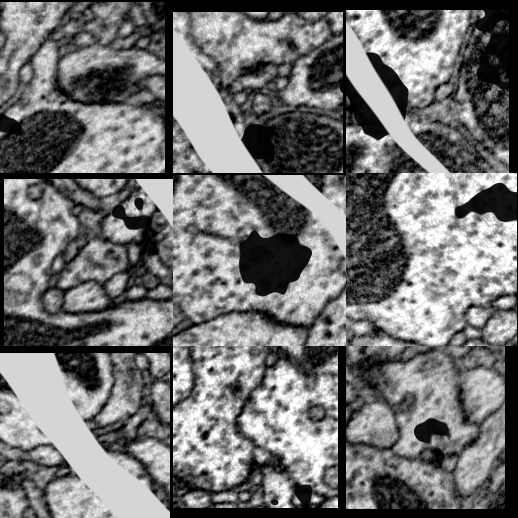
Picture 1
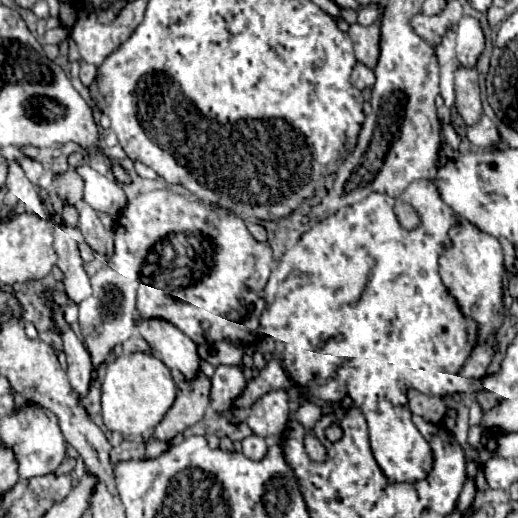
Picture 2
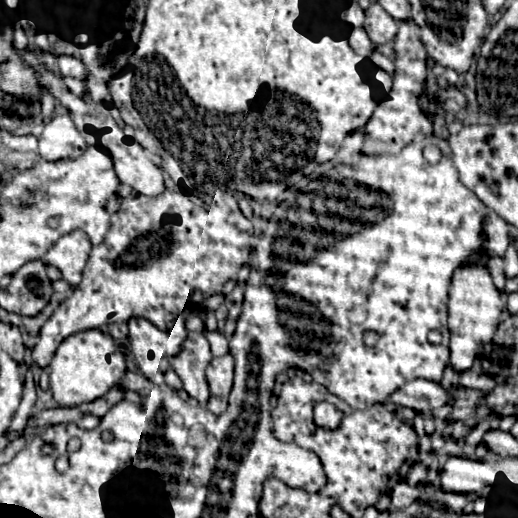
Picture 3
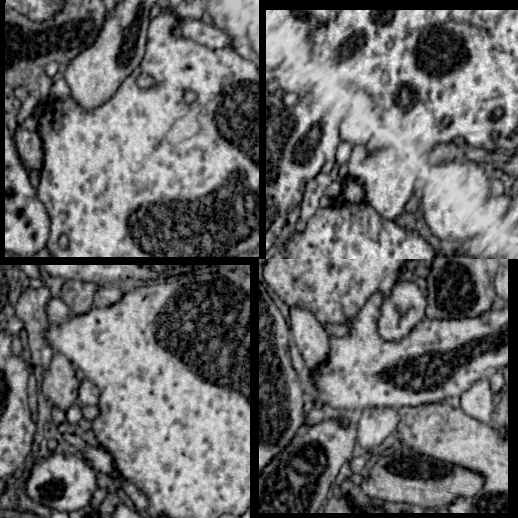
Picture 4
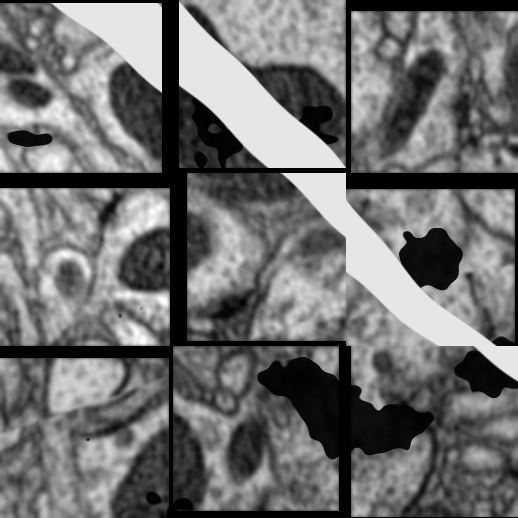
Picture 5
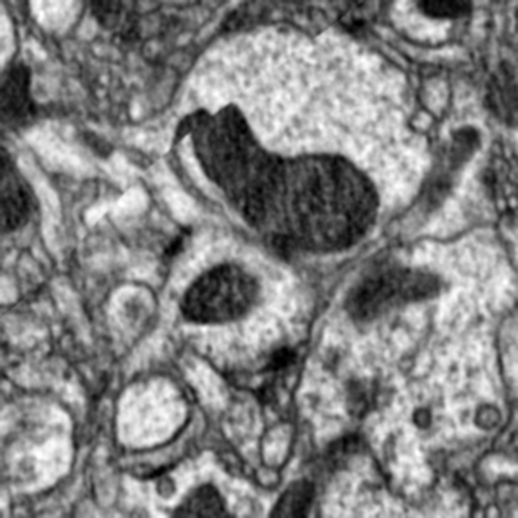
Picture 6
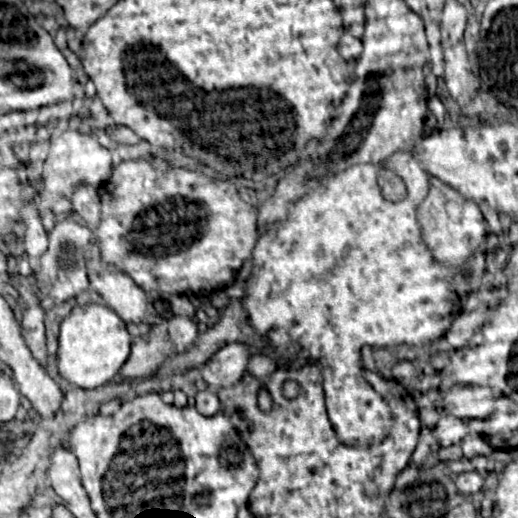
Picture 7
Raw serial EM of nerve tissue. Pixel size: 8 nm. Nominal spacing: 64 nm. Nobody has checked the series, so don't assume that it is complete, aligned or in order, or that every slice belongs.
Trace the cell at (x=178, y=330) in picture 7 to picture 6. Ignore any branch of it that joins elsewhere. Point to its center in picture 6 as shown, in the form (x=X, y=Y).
(x=242, y=426)

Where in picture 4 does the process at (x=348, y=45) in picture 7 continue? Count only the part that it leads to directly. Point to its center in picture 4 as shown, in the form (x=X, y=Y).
(x=88, y=393)

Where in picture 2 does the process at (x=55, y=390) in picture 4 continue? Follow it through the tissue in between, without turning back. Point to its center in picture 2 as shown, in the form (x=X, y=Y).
(x=366, y=39)

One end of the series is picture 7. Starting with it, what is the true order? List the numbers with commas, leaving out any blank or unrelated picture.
7, 2, 5, 6, 1, 3, 4

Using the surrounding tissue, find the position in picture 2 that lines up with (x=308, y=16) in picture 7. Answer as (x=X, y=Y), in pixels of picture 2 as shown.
(x=321, y=47)

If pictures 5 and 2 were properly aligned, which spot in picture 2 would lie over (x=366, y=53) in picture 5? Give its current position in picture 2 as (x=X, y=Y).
(x=338, y=82)

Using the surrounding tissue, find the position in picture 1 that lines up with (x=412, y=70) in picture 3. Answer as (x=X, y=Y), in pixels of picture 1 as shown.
(x=279, y=44)

